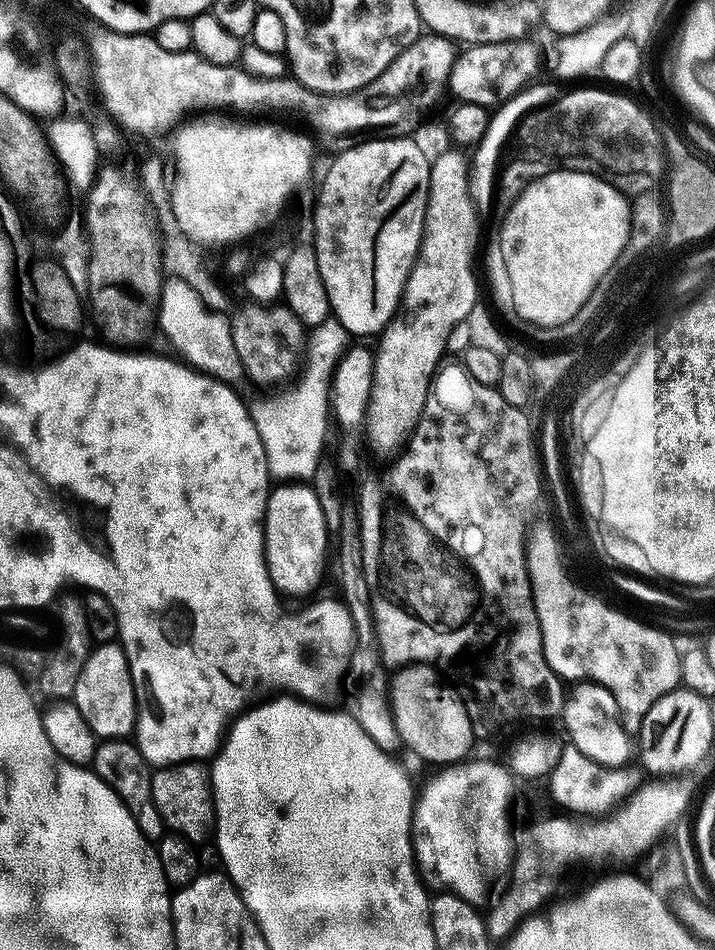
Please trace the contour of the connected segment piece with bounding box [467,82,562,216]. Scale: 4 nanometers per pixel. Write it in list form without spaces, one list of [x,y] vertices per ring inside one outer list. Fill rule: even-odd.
[[[550,82],[535,84],[536,83],[533,83],[532,85],[520,90],[517,94],[513,95],[513,97],[501,103],[493,111],[489,126],[487,127],[484,136],[471,153],[467,181],[470,185],[471,200],[476,206],[476,211],[482,216],[486,216],[487,213],[490,214],[494,206],[495,187],[497,185],[497,177],[500,171],[500,156],[502,154],[503,146],[505,148],[509,143],[517,125],[528,115],[529,112],[554,102],[562,95],[562,88],[559,88],[559,86],[561,87],[559,83],[556,83],[557,85]]]

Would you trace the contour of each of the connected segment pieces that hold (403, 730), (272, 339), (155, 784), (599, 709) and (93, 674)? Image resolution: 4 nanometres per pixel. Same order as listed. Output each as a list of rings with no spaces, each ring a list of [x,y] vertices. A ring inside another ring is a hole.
[[[409,664],[390,680],[393,718],[403,747],[436,766],[452,766],[472,751],[472,723],[464,699],[430,664]],[[441,680],[441,681],[440,681]],[[444,683],[444,684],[443,684]]]
[[[251,302],[245,305],[230,320],[234,350],[238,350],[243,375],[248,375],[256,384],[276,384],[287,376],[295,377],[306,356],[303,322],[287,306],[265,306]]]
[[[185,762],[160,766],[152,773],[152,801],[163,827],[184,836],[200,846],[213,835],[216,826],[216,804],[212,800],[210,772],[203,763]]]
[[[580,682],[567,693],[562,721],[568,731],[567,739],[586,757],[608,768],[623,768],[634,756],[633,737],[624,729],[620,720],[620,707],[614,695],[600,684]]]
[[[100,642],[93,647],[92,653],[86,658],[86,666],[82,666],[82,674],[78,674],[78,686],[76,687],[74,703],[78,710],[82,710],[82,718],[86,718],[90,730],[97,738],[123,740],[135,733],[138,715],[136,687],[130,674],[128,659],[119,643]]]

